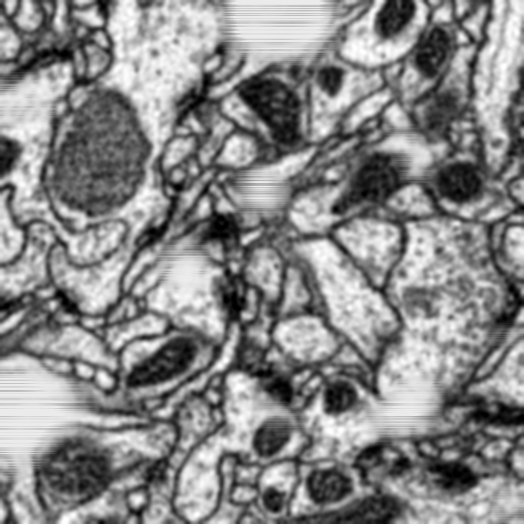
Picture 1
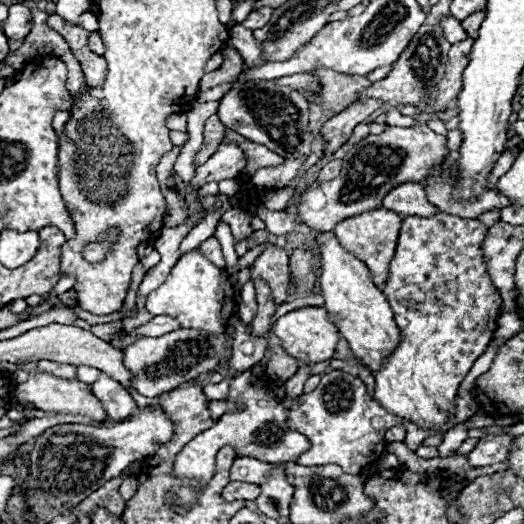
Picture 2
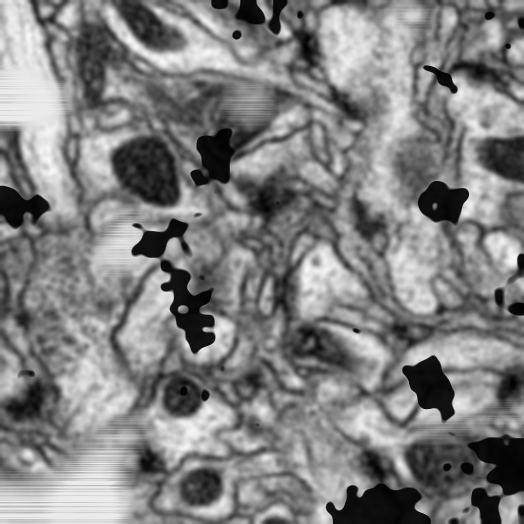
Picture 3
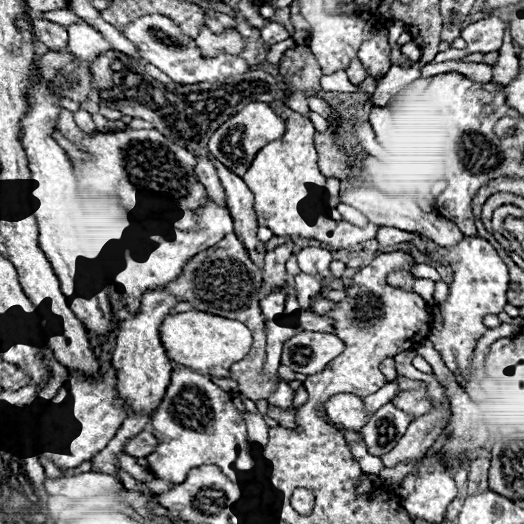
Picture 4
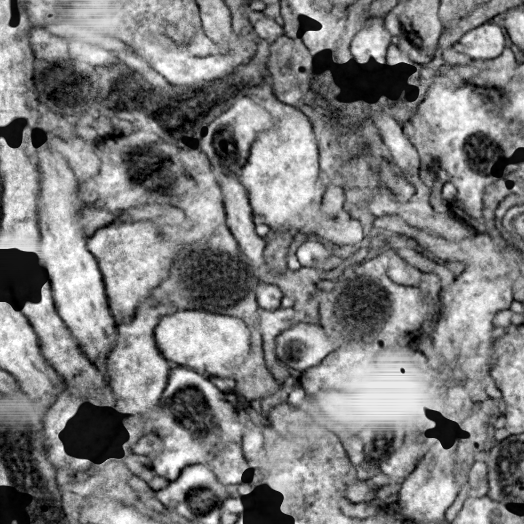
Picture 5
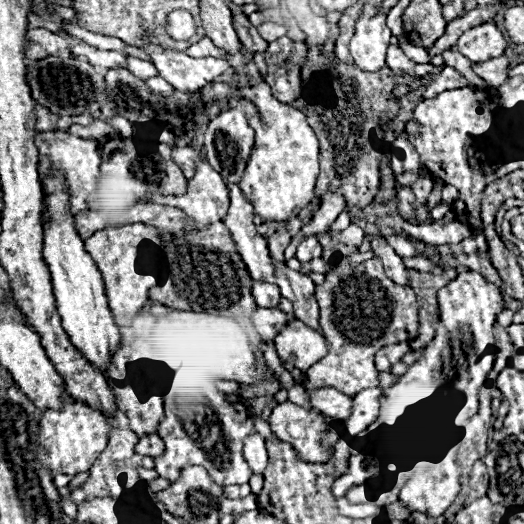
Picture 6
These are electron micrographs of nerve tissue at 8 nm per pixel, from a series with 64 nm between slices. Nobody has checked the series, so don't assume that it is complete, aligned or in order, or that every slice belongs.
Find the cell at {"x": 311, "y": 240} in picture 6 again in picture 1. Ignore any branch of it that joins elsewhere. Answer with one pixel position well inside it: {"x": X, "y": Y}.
{"x": 197, "y": 294}

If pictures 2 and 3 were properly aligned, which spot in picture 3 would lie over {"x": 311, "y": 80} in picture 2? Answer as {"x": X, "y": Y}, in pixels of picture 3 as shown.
{"x": 213, "y": 80}

